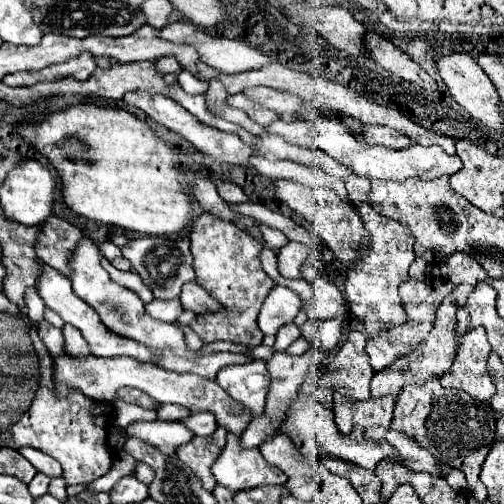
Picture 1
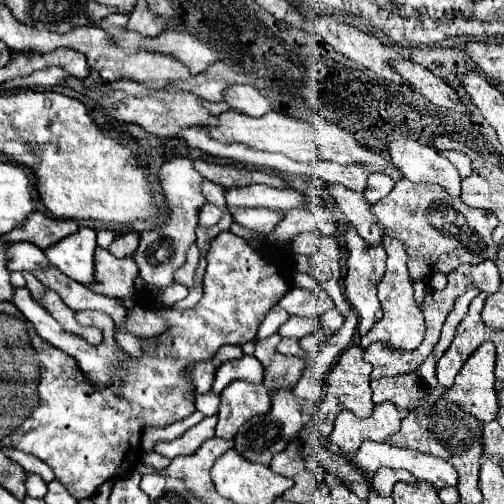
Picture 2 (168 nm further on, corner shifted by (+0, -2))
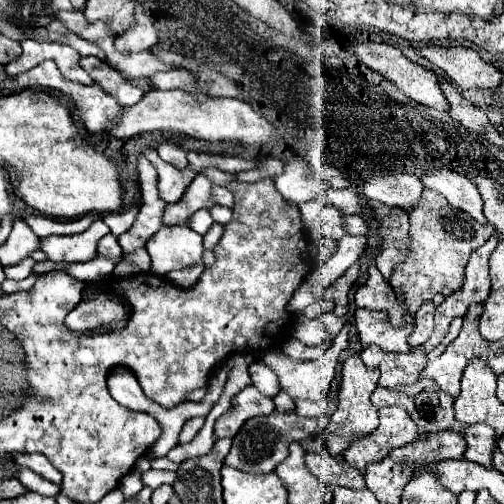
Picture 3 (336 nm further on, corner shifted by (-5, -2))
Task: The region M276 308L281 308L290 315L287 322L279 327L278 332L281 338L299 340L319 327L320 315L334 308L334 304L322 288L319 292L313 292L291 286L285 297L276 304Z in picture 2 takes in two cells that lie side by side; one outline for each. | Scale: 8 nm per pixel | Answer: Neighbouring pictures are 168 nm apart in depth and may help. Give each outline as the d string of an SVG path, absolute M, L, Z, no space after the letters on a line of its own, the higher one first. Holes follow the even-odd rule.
M291 286L283 299L279 300L276 308L281 308L290 316L320 316L331 308L334 308L333 300L320 288L319 292L308 291L308 289Z
M289 316L287 322L279 327L279 335L281 338L295 338L297 340L305 335L309 335L318 328L320 316Z

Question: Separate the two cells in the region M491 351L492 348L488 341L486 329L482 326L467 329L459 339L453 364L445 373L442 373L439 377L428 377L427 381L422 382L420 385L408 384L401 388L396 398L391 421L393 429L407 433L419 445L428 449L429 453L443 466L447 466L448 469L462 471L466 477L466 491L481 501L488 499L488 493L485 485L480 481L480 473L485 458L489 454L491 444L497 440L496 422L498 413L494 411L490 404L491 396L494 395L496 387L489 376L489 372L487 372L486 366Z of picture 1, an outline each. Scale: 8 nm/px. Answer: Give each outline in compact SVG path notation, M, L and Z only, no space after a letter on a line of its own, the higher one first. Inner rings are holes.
M482 326L467 329L459 339L453 364L439 376L441 386L469 393L481 402L490 402L496 390L486 366L491 351L486 329Z
M431 376L420 385L408 384L401 388L391 426L428 449L443 466L462 471L466 477L466 491L483 501L488 499L488 493L480 481L480 473L491 444L497 440L497 419L498 413L490 402L478 401L464 391L442 387L438 376Z

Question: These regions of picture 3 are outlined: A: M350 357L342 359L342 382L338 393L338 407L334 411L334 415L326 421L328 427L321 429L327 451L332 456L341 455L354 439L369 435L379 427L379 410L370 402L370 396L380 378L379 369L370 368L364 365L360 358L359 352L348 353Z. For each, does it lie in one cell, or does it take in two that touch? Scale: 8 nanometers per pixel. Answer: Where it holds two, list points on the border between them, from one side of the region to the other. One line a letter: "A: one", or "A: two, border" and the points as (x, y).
A: one

